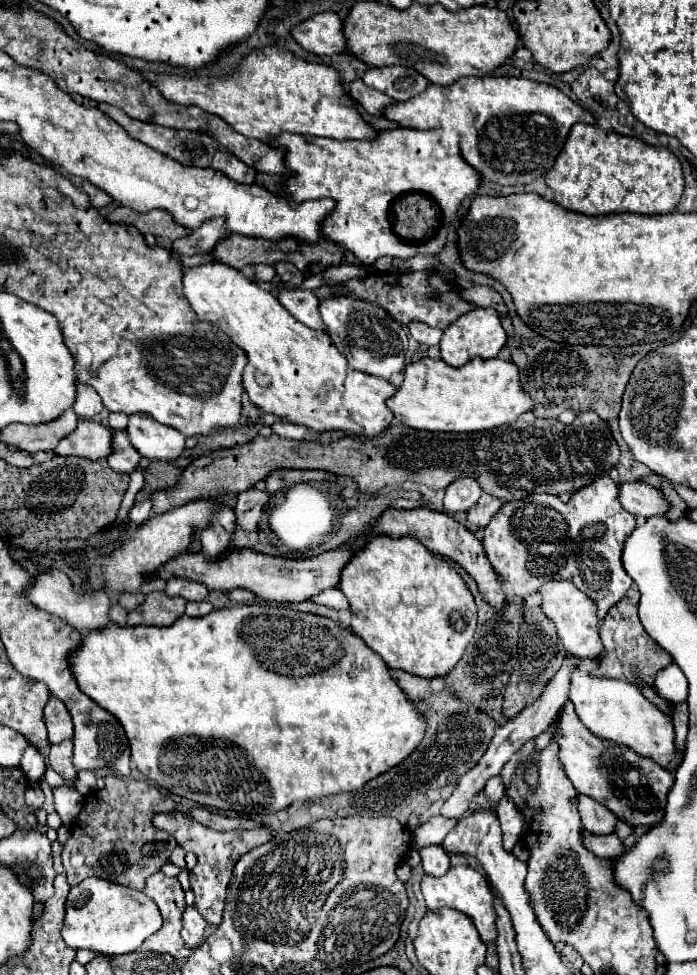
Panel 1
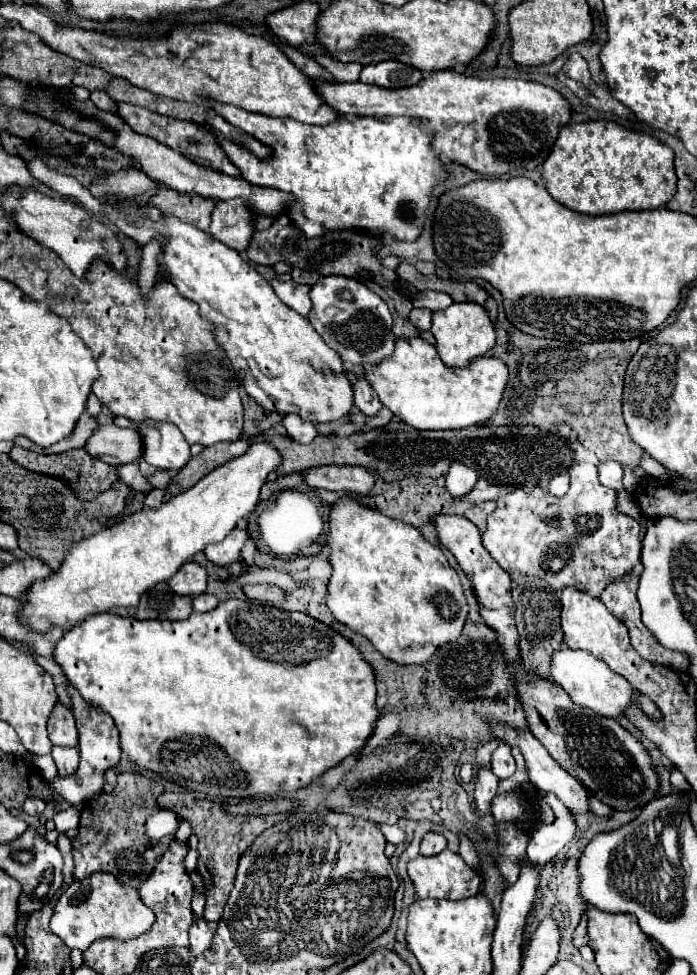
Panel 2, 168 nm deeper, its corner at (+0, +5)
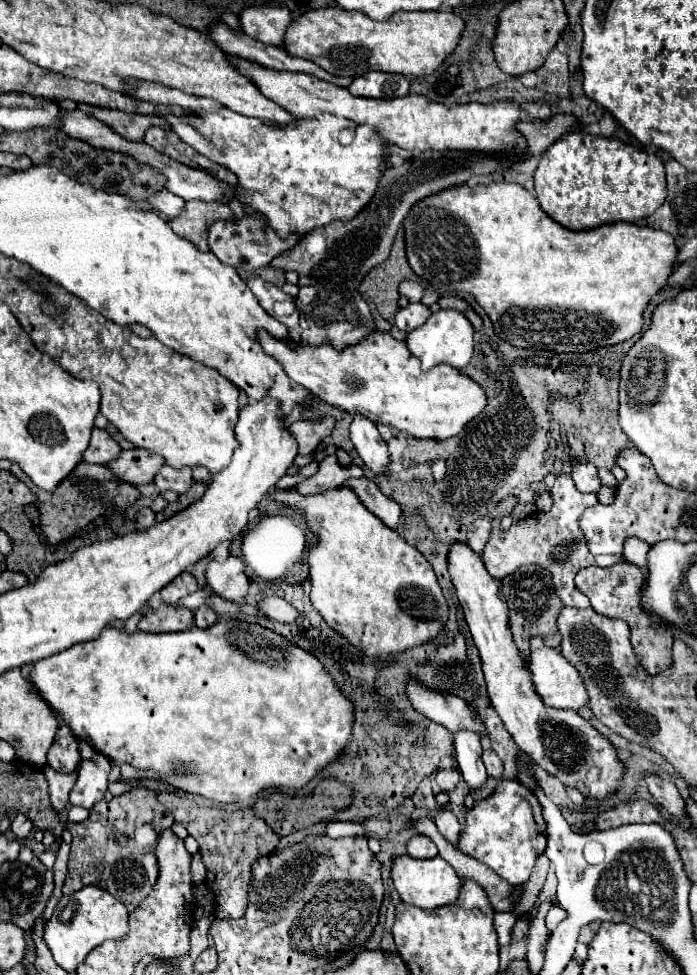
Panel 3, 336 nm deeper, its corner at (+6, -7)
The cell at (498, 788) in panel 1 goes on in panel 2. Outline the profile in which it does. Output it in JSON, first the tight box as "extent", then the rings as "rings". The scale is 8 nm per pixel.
{"extent":[492,744,516,780],"rings":[[[500,744],[494,752],[492,752],[492,770],[494,774],[504,780],[504,778],[510,778],[514,772],[516,772],[516,762],[510,754],[510,746],[506,744]]]}

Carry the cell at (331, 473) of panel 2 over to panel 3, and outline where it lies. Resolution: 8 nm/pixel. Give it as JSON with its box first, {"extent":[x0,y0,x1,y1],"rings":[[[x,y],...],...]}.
{"extent":[340,478,402,528],"rings":[[[352,478],[352,480],[344,482],[344,484],[340,484],[340,488],[352,488],[352,490],[358,494],[360,502],[362,502],[374,516],[378,516],[388,528],[396,528],[396,524],[398,524],[398,520],[400,520],[400,516],[402,516],[400,506],[398,506],[394,500],[390,500],[388,496],[384,496],[384,494],[378,490],[376,482],[372,482],[372,480],[368,480],[368,478]]]}

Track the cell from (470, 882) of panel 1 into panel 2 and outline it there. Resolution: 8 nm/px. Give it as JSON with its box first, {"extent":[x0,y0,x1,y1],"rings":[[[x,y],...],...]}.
{"extent":[408,850,482,900],"rings":[[[444,850],[436,856],[418,856],[408,862],[408,876],[414,884],[418,898],[446,898],[460,900],[460,896],[474,896],[480,892],[482,876],[470,868],[460,854]]]}

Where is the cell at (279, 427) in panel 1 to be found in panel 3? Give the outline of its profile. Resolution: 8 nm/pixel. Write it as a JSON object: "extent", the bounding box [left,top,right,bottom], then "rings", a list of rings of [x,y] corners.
{"extent":[288,418,334,456],"rings":[[[324,418],[320,422],[310,422],[310,420],[298,420],[294,424],[288,426],[288,432],[296,438],[298,442],[298,454],[300,456],[308,456],[316,450],[316,446],[330,436],[334,428],[334,420],[332,418]]]}

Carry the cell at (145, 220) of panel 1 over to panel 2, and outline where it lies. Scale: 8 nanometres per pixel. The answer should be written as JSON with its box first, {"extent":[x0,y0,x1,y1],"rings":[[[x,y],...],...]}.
{"extent":[148,188,216,230],"rings":[[[164,188],[148,202],[150,206],[158,206],[164,214],[180,216],[184,222],[190,222],[202,230],[210,226],[210,214],[216,206],[216,200],[202,198],[198,194],[180,194],[176,190]]]}

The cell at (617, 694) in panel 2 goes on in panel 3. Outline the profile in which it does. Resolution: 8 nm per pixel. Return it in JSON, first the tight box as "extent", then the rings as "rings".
{"extent":[528,638,588,712],"rings":[[[532,638],[530,646],[532,646],[532,654],[530,654],[528,668],[532,672],[536,692],[542,696],[544,704],[548,704],[552,708],[568,708],[574,712],[578,712],[582,706],[588,706],[588,690],[586,690],[584,680],[580,678],[578,670],[572,664],[568,664],[558,650],[544,646],[544,642],[540,638]]]}

